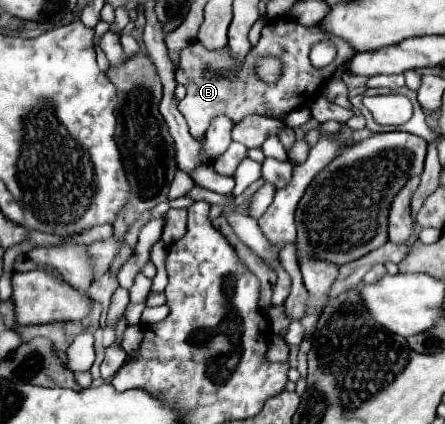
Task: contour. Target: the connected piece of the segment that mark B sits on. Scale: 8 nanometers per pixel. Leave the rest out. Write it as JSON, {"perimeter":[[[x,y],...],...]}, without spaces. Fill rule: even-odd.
{"perimeter":[[[288,16],[266,22],[266,26],[262,28],[258,46],[254,50],[250,50],[242,68],[236,72],[236,76],[226,74],[226,72],[234,72],[234,60],[228,56],[226,48],[220,52],[206,52],[206,50],[202,50],[202,46],[198,46],[198,42],[192,42],[190,46],[186,46],[184,50],[178,52],[176,82],[186,86],[186,90],[188,90],[186,98],[180,100],[180,104],[178,104],[178,110],[184,114],[188,126],[190,126],[190,134],[194,138],[204,138],[204,132],[208,130],[214,114],[226,114],[226,116],[230,116],[230,120],[234,124],[238,124],[244,116],[250,116],[250,114],[282,116],[282,114],[288,114],[300,106],[304,106],[306,96],[314,98],[318,94],[320,86],[324,86],[330,80],[332,72],[338,66],[342,66],[344,62],[348,62],[354,54],[356,54],[356,50],[350,46],[350,42],[346,42],[334,34],[328,34],[324,30],[324,26],[320,26],[320,24],[304,26]],[[324,38],[330,38],[336,44],[338,56],[334,58],[332,64],[328,64],[324,68],[314,68],[310,64],[308,54],[310,54],[312,44],[318,40],[324,40]],[[264,56],[274,56],[282,62],[280,80],[274,84],[266,84],[264,80],[258,80],[258,76],[254,74],[256,60],[264,58]]]}

